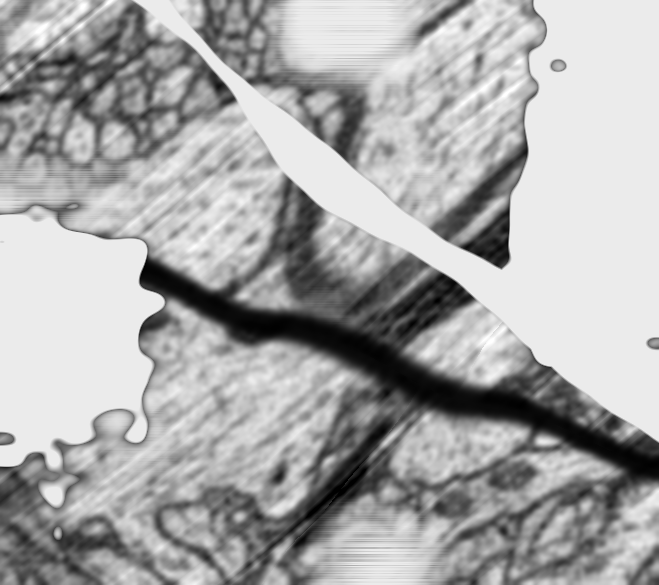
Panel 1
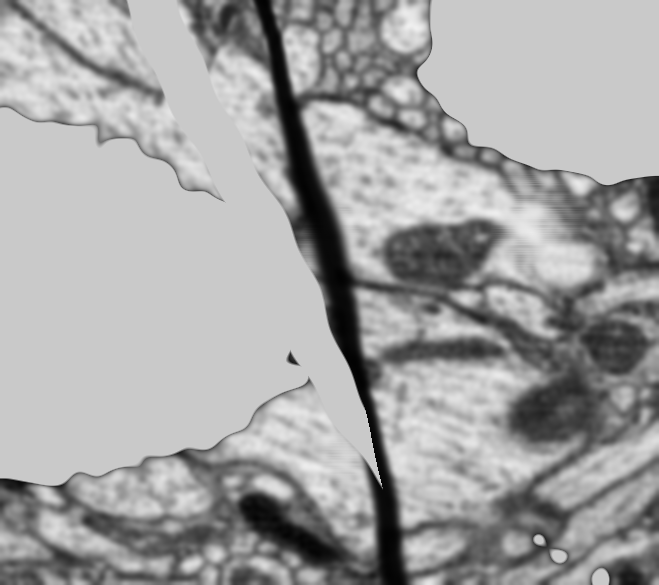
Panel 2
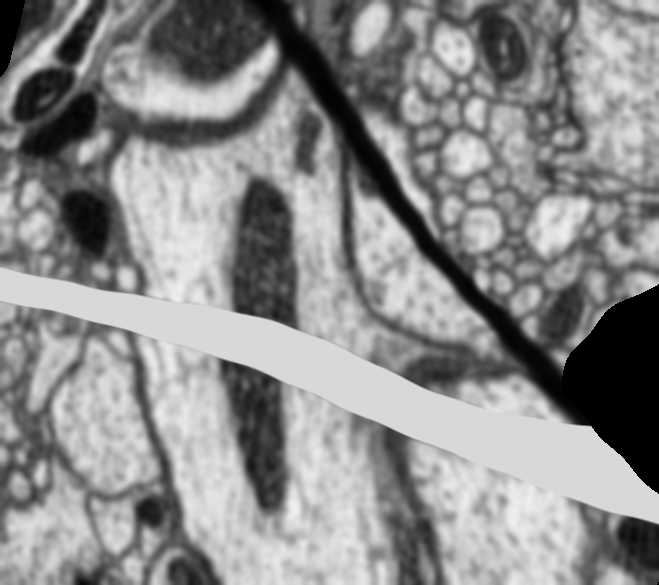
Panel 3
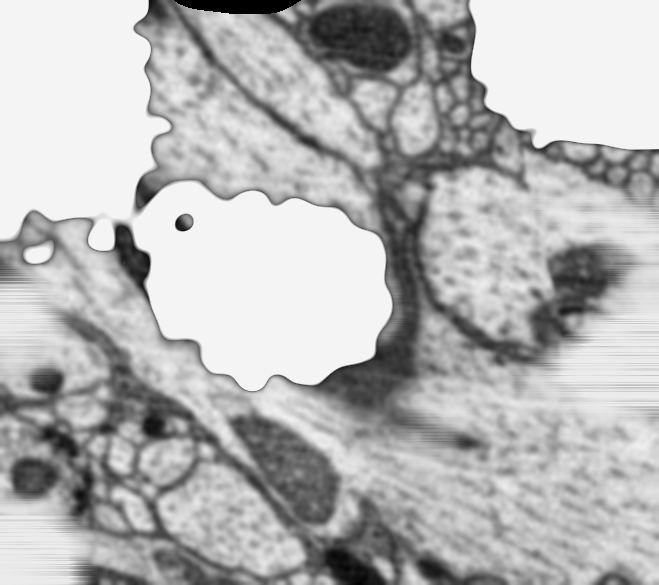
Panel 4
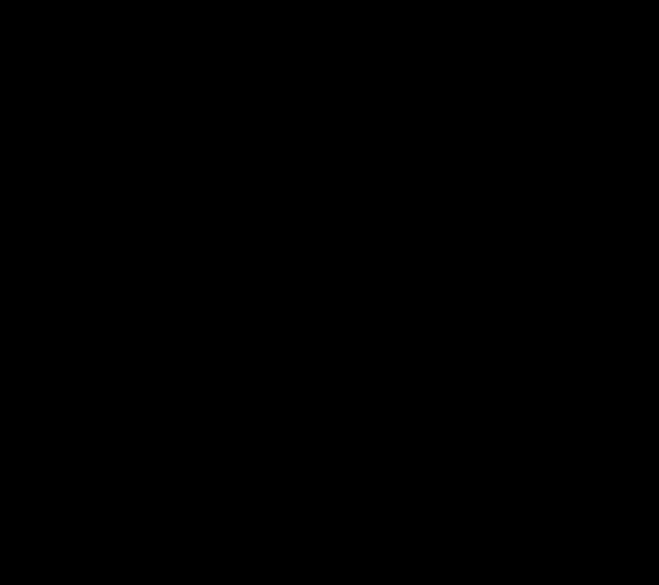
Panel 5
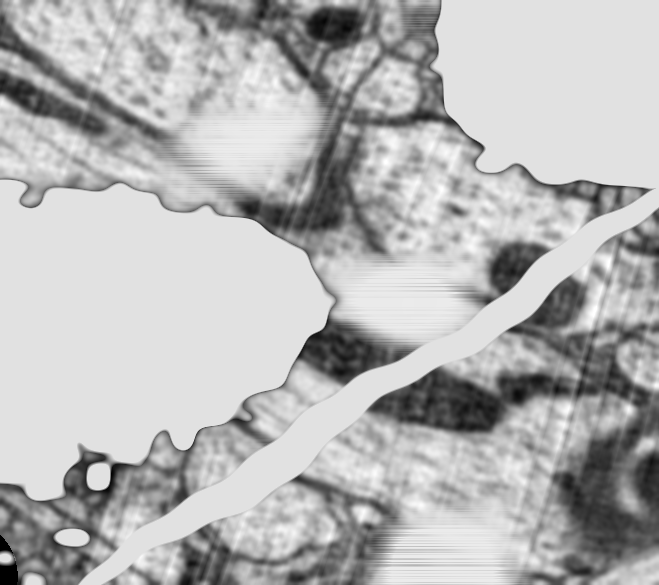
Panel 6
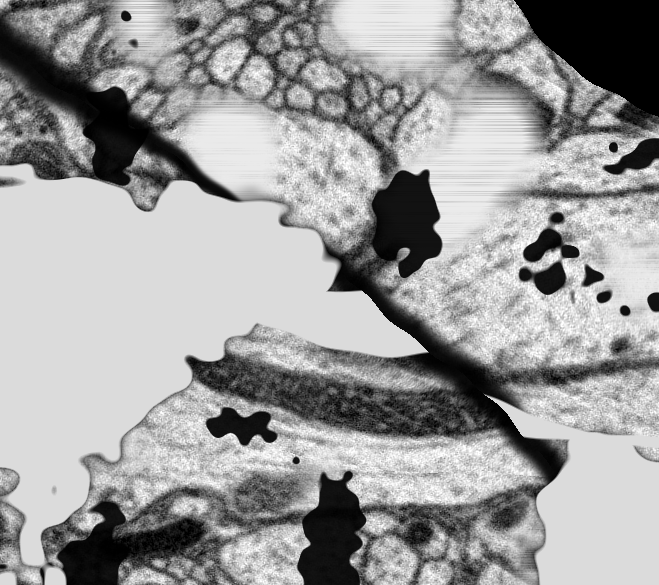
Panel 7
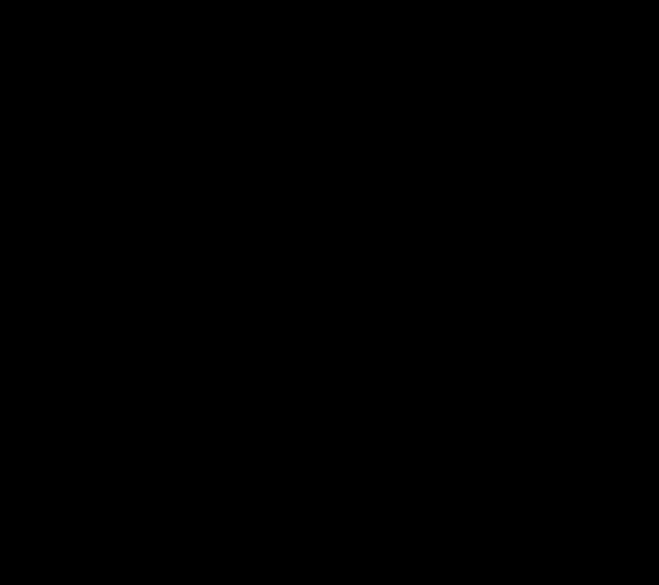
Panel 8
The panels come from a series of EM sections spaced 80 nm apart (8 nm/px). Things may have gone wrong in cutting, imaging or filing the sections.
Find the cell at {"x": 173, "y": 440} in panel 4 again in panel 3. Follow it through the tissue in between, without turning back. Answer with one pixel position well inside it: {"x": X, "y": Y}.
{"x": 116, "y": 521}

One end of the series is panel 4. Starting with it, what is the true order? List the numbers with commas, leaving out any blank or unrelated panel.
4, 1, 7, 2, 6, 3

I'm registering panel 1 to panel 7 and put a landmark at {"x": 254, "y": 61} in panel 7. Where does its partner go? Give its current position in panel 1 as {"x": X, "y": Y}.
{"x": 107, "y": 129}

